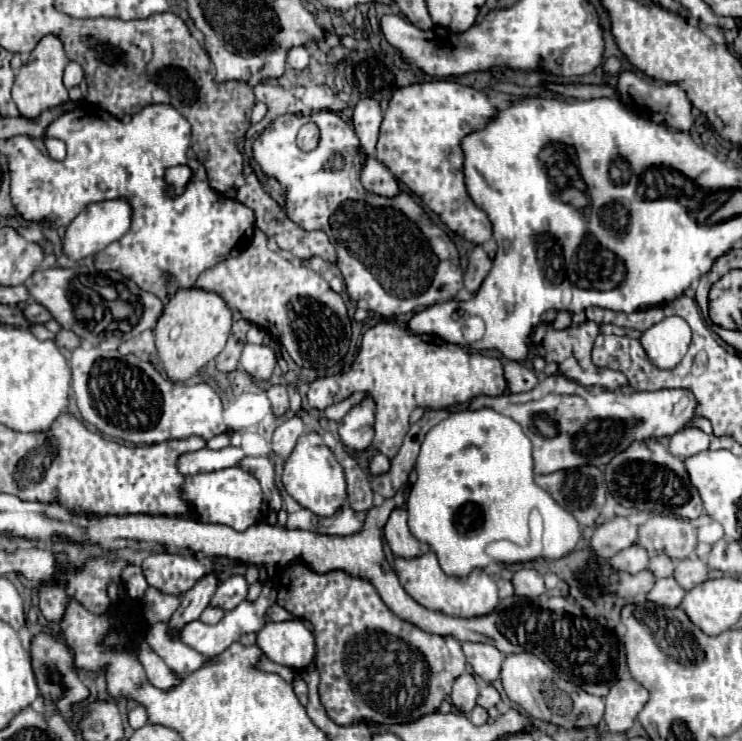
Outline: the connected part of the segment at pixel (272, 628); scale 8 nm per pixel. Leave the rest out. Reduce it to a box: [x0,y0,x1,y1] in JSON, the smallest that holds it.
[257,621,315,671]

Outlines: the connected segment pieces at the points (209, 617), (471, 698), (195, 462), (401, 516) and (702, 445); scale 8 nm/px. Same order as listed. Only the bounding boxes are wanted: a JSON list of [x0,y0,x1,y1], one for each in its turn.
[[199,607,223,625],[451,673,479,715],[177,445,245,475],[383,507,427,559],[669,429,709,459]]

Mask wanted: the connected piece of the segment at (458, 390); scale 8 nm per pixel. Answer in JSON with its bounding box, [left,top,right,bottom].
[307,323,507,459]

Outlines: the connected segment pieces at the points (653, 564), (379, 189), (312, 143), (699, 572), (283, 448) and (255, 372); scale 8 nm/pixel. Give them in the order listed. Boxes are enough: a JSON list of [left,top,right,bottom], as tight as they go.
[[649,555,673,577],[361,157,401,199],[297,123,319,151],[673,557,709,591],[273,415,305,459],[239,345,277,381]]

